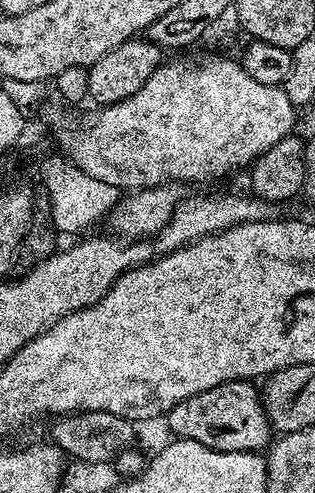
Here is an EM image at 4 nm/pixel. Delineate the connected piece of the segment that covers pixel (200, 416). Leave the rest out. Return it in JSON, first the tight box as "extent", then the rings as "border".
{"extent":[168,380,272,452],"border":[[[229,380],[220,386],[212,386],[212,390],[204,390],[204,394],[192,394],[192,398],[184,398],[184,402],[177,404],[168,414],[173,435],[177,439],[200,442],[221,452],[262,452],[271,443],[272,429],[262,404],[262,393],[254,387],[248,380]]]}

